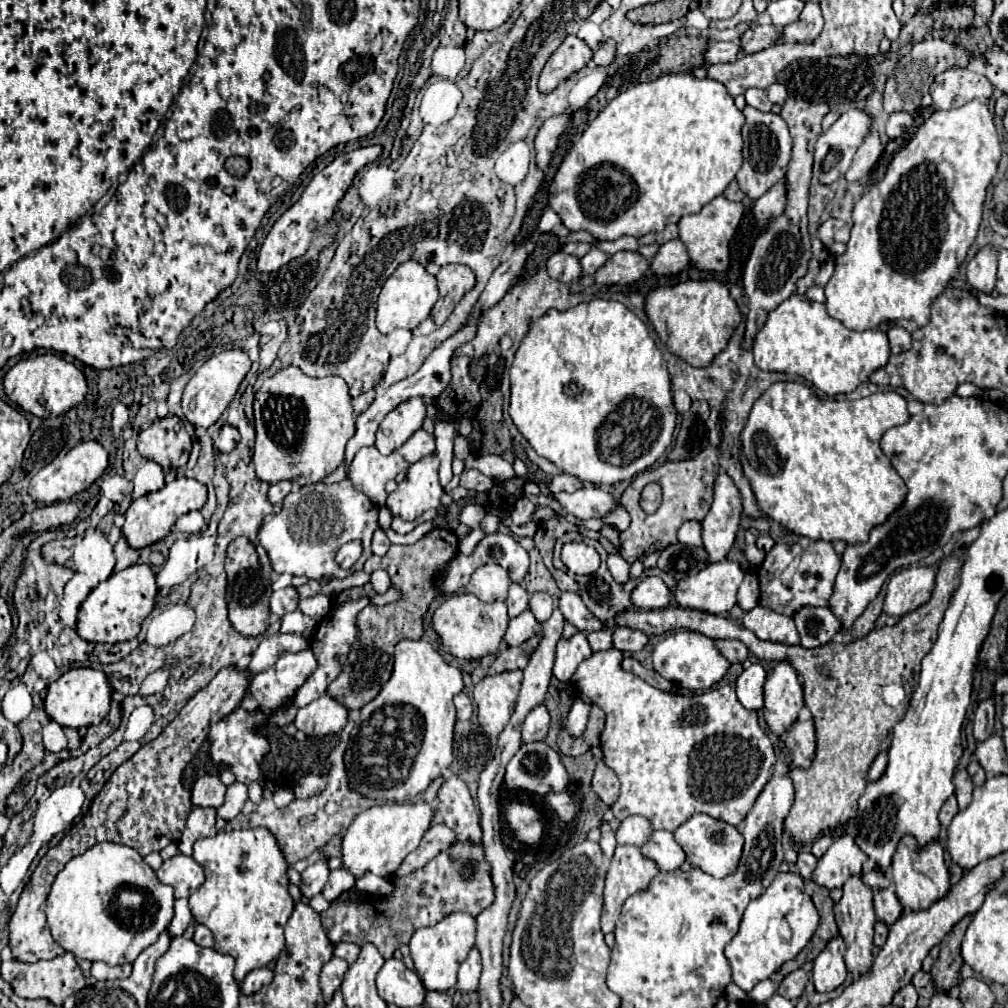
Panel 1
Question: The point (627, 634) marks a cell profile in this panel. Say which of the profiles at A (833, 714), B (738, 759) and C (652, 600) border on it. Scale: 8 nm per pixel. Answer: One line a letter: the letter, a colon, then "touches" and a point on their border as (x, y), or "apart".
A: touches (635, 629)
B: touches (618, 650)
C: apart

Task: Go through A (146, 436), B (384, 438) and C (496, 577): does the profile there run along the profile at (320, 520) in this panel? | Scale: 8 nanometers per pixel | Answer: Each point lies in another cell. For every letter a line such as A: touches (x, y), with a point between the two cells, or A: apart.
A: apart
B: apart
C: apart

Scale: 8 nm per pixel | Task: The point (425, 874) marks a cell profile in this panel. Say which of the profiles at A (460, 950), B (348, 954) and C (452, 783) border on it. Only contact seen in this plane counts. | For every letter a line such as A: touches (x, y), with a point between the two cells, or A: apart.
A: touches (440, 920)
B: touches (347, 942)
C: touches (468, 842)

